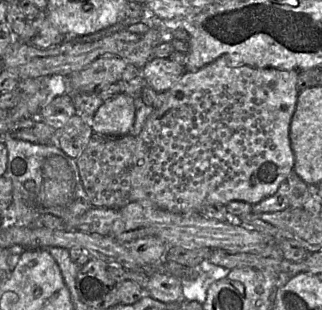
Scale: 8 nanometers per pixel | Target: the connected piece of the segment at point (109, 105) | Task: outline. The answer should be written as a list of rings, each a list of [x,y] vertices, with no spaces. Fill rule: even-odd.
[[[120,93],[103,102],[89,120],[94,133],[106,137],[119,137],[130,134],[135,115],[134,98]]]

